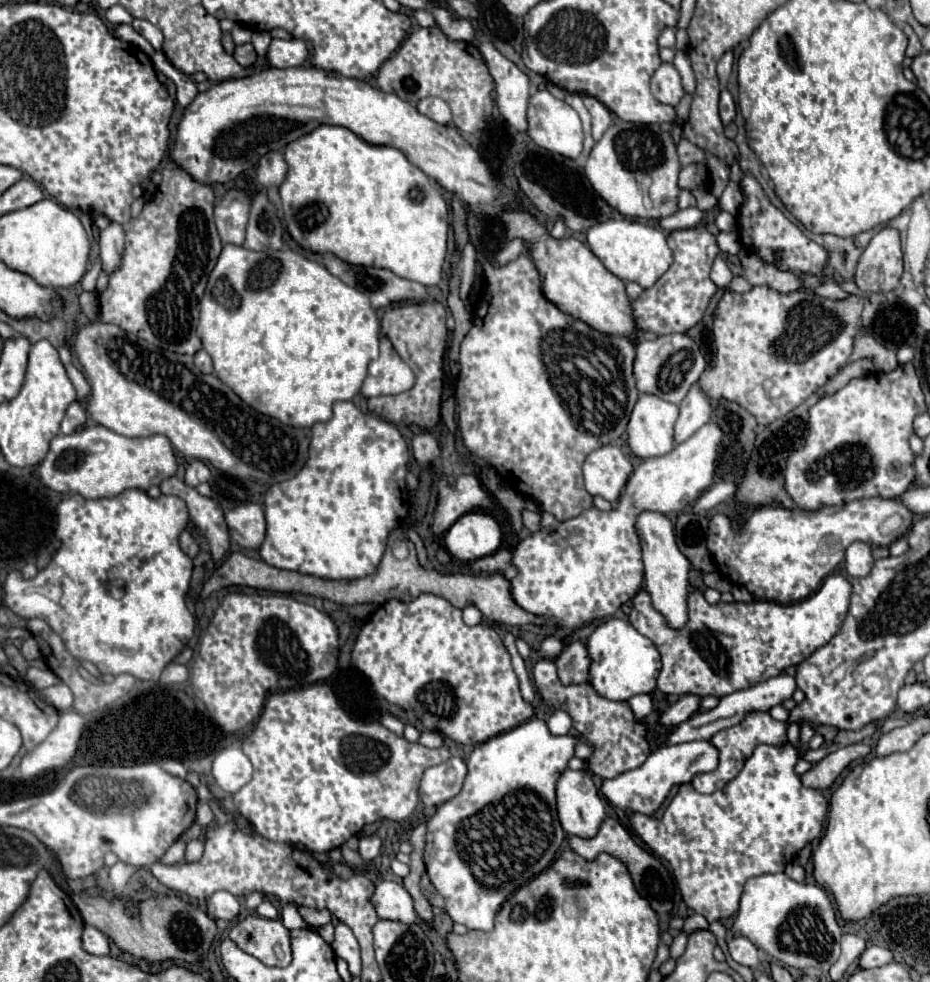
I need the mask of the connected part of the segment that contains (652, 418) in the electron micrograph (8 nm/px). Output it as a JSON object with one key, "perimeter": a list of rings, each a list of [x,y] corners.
{"perimeter":[[[642,393],[626,427],[626,441],[632,453],[640,459],[648,459],[672,451],[676,419],[678,405],[662,401],[650,393]]]}

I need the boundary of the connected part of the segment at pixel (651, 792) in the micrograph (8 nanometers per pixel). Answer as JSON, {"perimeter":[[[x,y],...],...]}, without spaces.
{"perimeter":[[[690,741],[682,745],[668,745],[668,747],[656,749],[642,767],[626,771],[616,779],[604,781],[602,793],[606,795],[606,799],[610,799],[612,805],[620,809],[636,811],[642,815],[654,815],[674,785],[690,783],[698,773],[708,773],[708,771],[714,771],[716,767],[718,767],[718,749],[714,749],[710,741]]]}

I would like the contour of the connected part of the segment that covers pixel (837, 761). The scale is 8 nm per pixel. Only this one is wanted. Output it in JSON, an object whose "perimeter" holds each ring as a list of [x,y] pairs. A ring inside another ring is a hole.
{"perimeter":[[[856,743],[842,747],[834,753],[828,753],[822,761],[814,763],[804,775],[802,775],[802,785],[812,787],[812,789],[828,789],[836,777],[858,757],[866,757],[870,753],[870,745]]]}

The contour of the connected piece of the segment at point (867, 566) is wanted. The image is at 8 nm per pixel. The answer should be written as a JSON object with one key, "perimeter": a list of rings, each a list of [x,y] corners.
{"perimeter":[[[856,541],[846,549],[844,565],[846,565],[846,573],[850,577],[866,577],[872,569],[872,563],[874,563],[874,559],[872,559],[868,543]]]}

